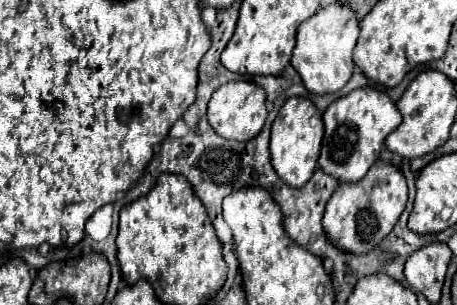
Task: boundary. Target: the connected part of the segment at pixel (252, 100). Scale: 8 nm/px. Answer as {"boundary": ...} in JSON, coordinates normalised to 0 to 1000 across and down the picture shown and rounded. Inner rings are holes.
{"boundary":[[[499,269],[481,282],[455,334],[455,393],[468,433],[495,459],[551,459],[582,400],[582,302],[556,269]]]}

